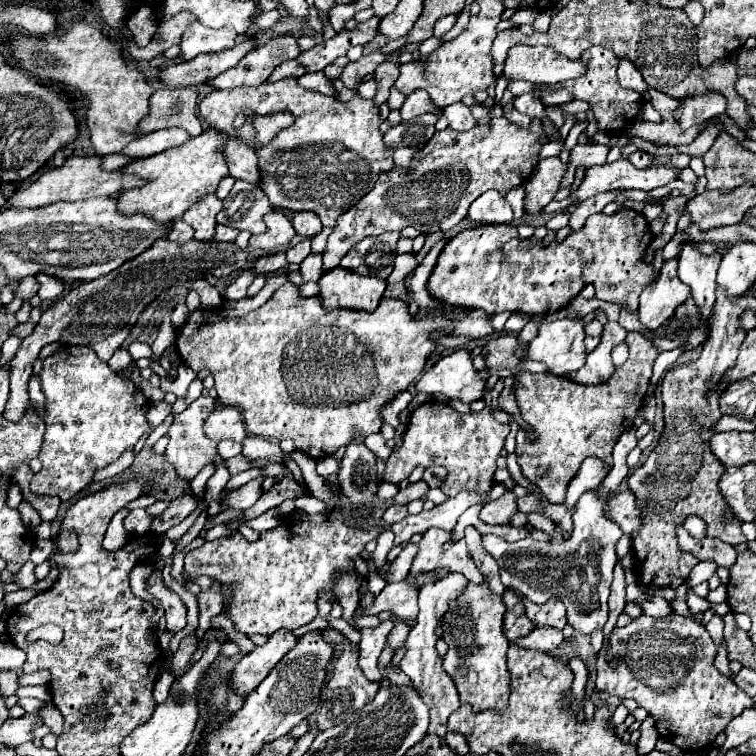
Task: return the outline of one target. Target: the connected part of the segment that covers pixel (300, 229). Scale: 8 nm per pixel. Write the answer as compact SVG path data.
M308 212L294 214L292 226L296 228L298 236L302 236L302 238L310 238L310 236L314 236L314 234L318 234L322 230L320 218L316 218L316 214L308 214Z

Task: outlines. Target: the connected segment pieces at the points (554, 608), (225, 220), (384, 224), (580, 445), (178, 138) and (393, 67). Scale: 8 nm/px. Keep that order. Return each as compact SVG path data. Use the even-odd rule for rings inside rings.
M518 592L518 596L522 598L524 606L526 608L526 614L528 618L534 622L534 626L548 626L548 628L556 628L556 630L562 630L564 624L566 624L566 610L564 610L564 604L560 602L560 598L550 598L546 604L534 604L530 602L521 592Z
M236 180L230 194L222 200L224 208L218 212L218 224L232 226L236 230L248 230L260 234L266 230L262 216L272 210L266 194L250 182Z
M502 116L492 118L490 124L484 128L476 126L468 132L456 132L452 128L436 132L434 138L428 140L428 146L424 146L424 150L420 150L420 154L412 158L412 166L408 166L410 170L400 170L400 166L394 166L388 172L380 172L380 178L374 188L356 206L352 206L352 210L346 210L346 214L338 218L334 232L328 236L328 246L324 252L324 270L336 268L340 264L340 258L366 236L378 236L390 230L400 232L404 226L414 226L424 234L436 230L450 230L454 224L466 218L468 206L486 190L494 188L500 194L506 194L510 188L524 184L538 164L540 144L544 142L548 142L548 136L542 130L538 118L528 128L520 128Z
M629 332L625 342L630 349L629 358L614 370L614 374L610 376L608 382L602 382L602 384L592 384L592 386L586 386L586 384L578 384L578 382L570 382L568 378L558 378L558 376L552 376L552 374L532 374L532 372L526 372L526 370L518 370L522 362L528 360L528 344L522 342L516 334L500 334L500 336L494 336L486 342L486 346L482 348L482 358L484 358L484 364L488 368L494 368L494 370L500 370L500 368L506 368L506 370L512 370L514 374L514 380L516 380L516 386L514 386L514 396L516 396L516 402L518 402L518 408L520 408L520 416L522 420L528 424L530 430L536 432L536 440L532 442L528 436L526 436L526 430L520 428L518 434L516 434L516 456L518 456L518 464L522 468L522 474L532 482L536 484L542 494L552 502L552 504L562 504L564 502L564 494L566 494L566 486L568 482L574 478L574 474L578 472L580 468L580 462L588 456L598 456L602 458L604 462L610 462L612 464L612 448L614 444L618 442L620 434L624 430L628 430L636 418L636 412L640 410L642 402L644 402L644 394L646 394L646 388L648 388L648 380L652 376L652 364L658 356L658 350L650 344L650 340L644 340L644 336L640 332Z
M168 128L168 130L156 130L152 134L146 134L142 136L140 140L132 140L124 150L122 154L128 156L128 158L146 158L146 156L152 156L152 154L158 154L158 152L164 152L168 148L174 148L174 146L182 146L184 142L188 142L190 136L188 132L180 130L180 128Z
M392 58L392 60L386 60L382 62L376 72L374 72L374 78L378 80L378 92L374 96L374 102L376 104L382 104L388 100L388 88L394 84L394 80L398 78L398 60Z

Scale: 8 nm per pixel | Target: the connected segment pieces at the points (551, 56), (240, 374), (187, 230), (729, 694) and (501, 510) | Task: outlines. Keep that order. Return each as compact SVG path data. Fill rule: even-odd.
M516 44L508 50L502 74L510 82L528 80L532 84L554 84L578 78L584 70L580 60L568 60L546 46Z
M286 282L284 286L280 286L272 298L260 306L256 312L252 312L250 316L246 318L230 318L230 316L222 316L220 312L216 310L194 310L188 314L188 318L184 320L184 324L176 330L176 350L182 358L182 362L192 368L192 370L210 370L214 380L216 380L216 390L218 390L218 402L222 406L234 406L242 412L244 416L244 424L246 424L246 430L250 434L256 434L256 436L264 436L264 438L270 438L270 440L284 440L284 438L292 438L296 442L296 450L302 450L306 452L310 458L324 458L324 456L330 456L334 454L340 446L348 446L348 442L352 442L356 430L360 430L360 440L364 440L368 434L372 432L380 432L380 426L382 426L382 420L378 418L380 414L380 406L390 402L394 398L394 394L398 394L400 390L406 390L410 382L414 382L414 378L420 374L420 370L424 368L426 364L426 358L430 356L430 352L434 350L434 340L432 336L436 332L444 332L448 328L448 316L444 314L438 314L438 316L432 316L432 314L426 314L422 312L420 318L410 318L408 314L408 304L402 302L402 300L386 300L382 298L382 302L378 304L378 308L374 312L362 312L362 310L324 310L322 308L322 302L318 296L312 296L312 298L302 298L298 294L298 288L292 284L292 282Z
M174 220L174 222L172 222L172 230L170 230L170 234L168 234L168 238L170 238L172 242L184 244L184 242L188 242L192 236L194 236L194 230L192 230L192 226L188 226L184 220Z
M670 614L664 618L650 618L638 616L632 618L630 624L624 628L614 628L610 634L610 642L604 642L598 652L596 662L596 688L608 694L616 694L620 698L634 698L638 706L642 706L654 720L656 730L662 740L676 744L684 752L702 752L706 746L712 746L718 732L726 728L726 724L738 716L744 708L754 706L754 700L742 692L732 678L724 678L714 668L716 646L702 624L698 624L690 616Z
M506 492L502 498L486 502L480 510L480 520L486 524L508 524L510 516L516 512L516 496Z

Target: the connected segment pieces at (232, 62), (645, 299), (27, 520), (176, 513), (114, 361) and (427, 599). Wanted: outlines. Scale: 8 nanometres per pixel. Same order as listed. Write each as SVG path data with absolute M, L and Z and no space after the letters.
M248 38L246 42L236 44L232 50L222 50L216 54L200 54L200 58L170 64L164 70L160 70L158 78L168 86L202 84L208 78L216 78L224 70L236 66L240 58L244 58L244 54L248 54L252 48L256 48L256 38Z
M676 258L664 260L658 280L650 284L648 290L644 290L644 294L640 294L638 316L640 322L650 330L658 330L668 318L672 318L676 306L690 296L688 284L680 282L676 268Z
M22 502L20 506L18 506L18 512L22 514L22 522L28 526L28 528L36 528L40 522L42 522L42 518L40 518L40 514L32 508L32 504L28 504L28 502Z
M184 496L184 498L176 498L170 502L170 506L158 514L152 516L152 530L156 534L164 534L168 528L180 524L186 516L190 516L196 510L196 498L194 496Z
M120 348L120 350L116 350L116 354L108 360L108 366L110 366L114 372L120 372L120 370L124 370L130 362L132 362L132 356L128 354L128 350L126 350L126 348Z
M444 576L444 578L436 578L428 584L424 584L420 588L418 622L406 638L408 652L400 662L400 670L412 680L412 684L416 686L420 698L424 698L424 704L430 708L428 734L436 734L438 738L442 738L442 742L444 742L444 736L446 736L446 720L460 706L460 700L458 700L458 690L456 690L452 678L444 672L442 662L440 662L442 658L438 656L438 652L434 648L436 640L438 640L436 638L436 628L440 626L440 616L446 614L446 610L448 610L448 600L452 600L458 594L458 590L464 588L464 584L466 584L464 576Z

